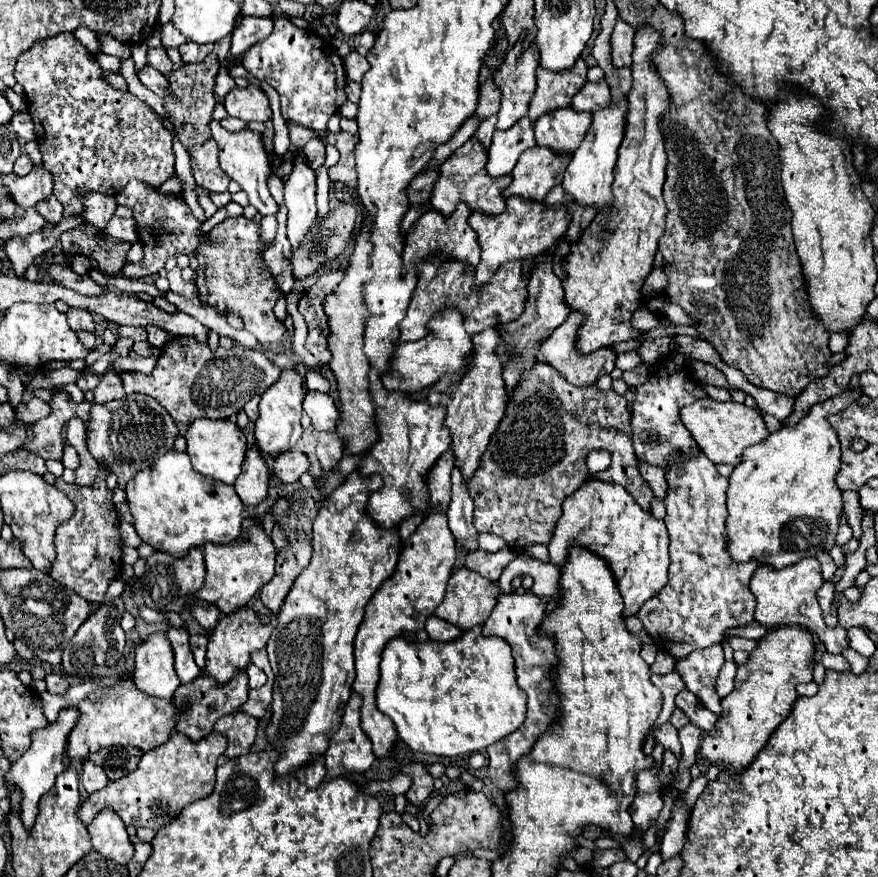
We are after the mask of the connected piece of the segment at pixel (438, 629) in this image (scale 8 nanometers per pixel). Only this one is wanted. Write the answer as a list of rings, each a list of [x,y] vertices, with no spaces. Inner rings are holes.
[[[435,614],[429,616],[429,620],[427,620],[427,624],[425,624],[425,632],[429,634],[431,640],[439,640],[439,642],[455,640],[457,636],[463,634],[461,628],[457,628],[457,626],[445,622],[445,620],[441,620],[441,618],[435,616]]]

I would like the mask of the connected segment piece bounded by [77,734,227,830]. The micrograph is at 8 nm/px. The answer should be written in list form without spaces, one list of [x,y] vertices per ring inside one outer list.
[[[171,734],[165,744],[143,754],[135,772],[129,772],[129,776],[113,780],[103,790],[89,794],[89,798],[77,810],[77,816],[85,826],[89,826],[99,810],[111,808],[119,812],[121,820],[127,826],[159,830],[169,820],[173,820],[181,812],[181,808],[195,800],[207,798],[213,792],[215,768],[225,748],[227,740],[219,734],[209,734],[197,744],[185,738],[183,734]]]

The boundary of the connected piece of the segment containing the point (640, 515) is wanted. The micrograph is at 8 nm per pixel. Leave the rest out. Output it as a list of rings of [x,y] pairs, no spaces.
[[[589,480],[573,492],[573,496],[563,500],[563,514],[549,542],[549,556],[555,566],[565,562],[571,544],[581,544],[609,562],[625,600],[623,616],[637,614],[639,608],[667,584],[669,536],[665,522],[645,512],[619,484]]]

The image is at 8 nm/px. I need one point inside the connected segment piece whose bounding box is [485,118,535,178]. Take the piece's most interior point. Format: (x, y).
(507, 146)

